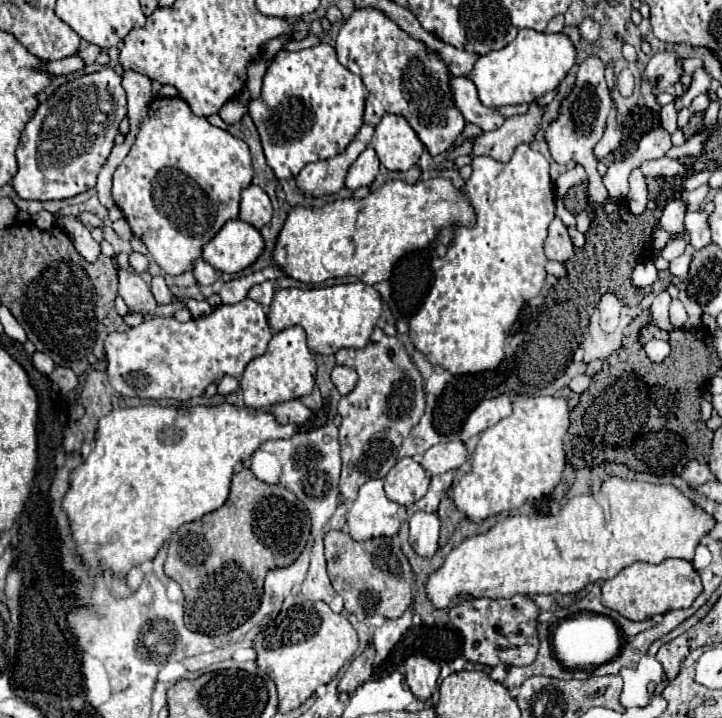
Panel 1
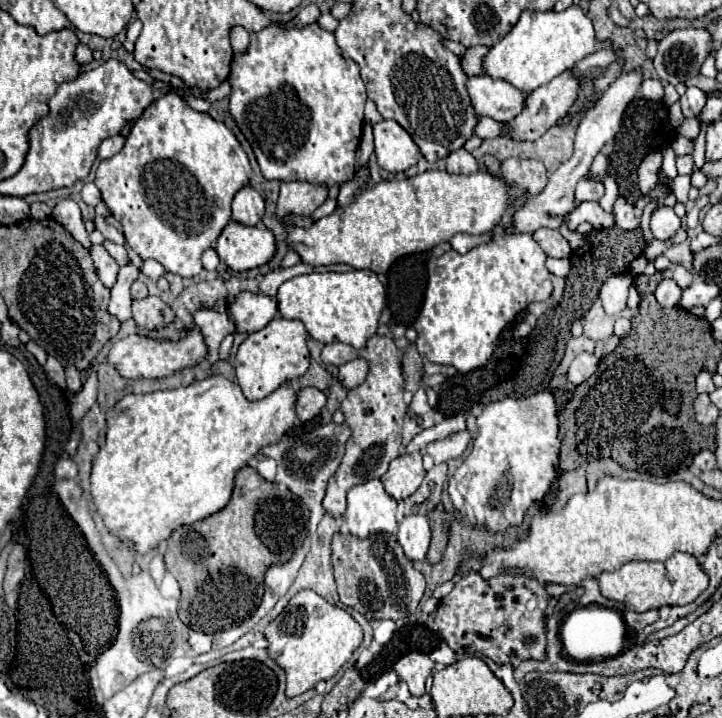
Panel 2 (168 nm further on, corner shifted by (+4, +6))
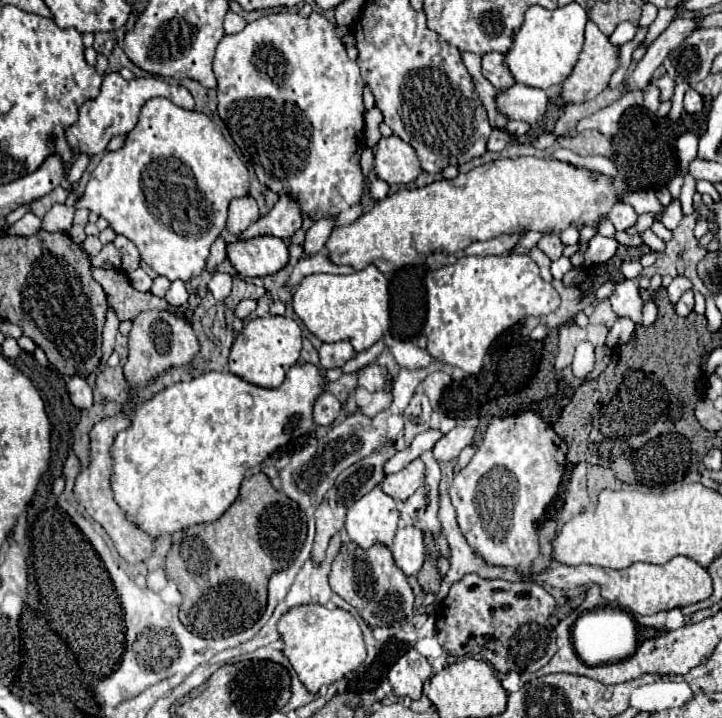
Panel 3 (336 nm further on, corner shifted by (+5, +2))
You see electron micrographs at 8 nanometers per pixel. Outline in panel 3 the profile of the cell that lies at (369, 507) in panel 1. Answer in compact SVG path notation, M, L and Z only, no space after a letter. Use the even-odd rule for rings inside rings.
M375 487L363 495L349 511L345 529L353 543L361 549L369 549L375 543L389 547L397 533L399 511L393 497Z

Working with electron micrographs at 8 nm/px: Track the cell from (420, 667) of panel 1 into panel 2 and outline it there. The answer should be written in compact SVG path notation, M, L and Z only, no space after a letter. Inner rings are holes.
M408 653L400 657L394 665L396 675L408 683L410 693L416 697L424 695L424 683L432 673L432 669L434 669L434 663L424 653Z

